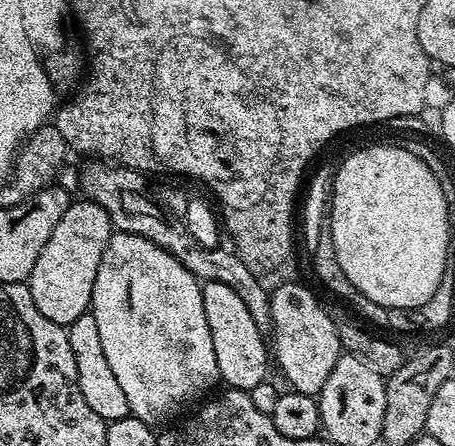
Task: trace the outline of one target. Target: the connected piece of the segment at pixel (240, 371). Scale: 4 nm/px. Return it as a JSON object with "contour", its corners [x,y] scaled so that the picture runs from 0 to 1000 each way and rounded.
{"contour":[[[453,630],[444,637],[446,706],[455,706],[455,733],[464,742],[464,778],[473,778],[473,814],[481,814],[484,852],[501,870],[541,877],[569,868],[593,843],[596,783],[587,771],[585,749],[560,733],[560,715],[552,715],[552,697],[543,697],[543,679],[516,661],[499,635]]]}

